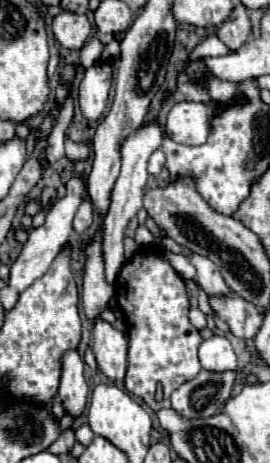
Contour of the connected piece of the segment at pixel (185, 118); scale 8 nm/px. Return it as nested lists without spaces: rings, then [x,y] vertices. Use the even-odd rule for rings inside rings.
[[[182,101],[176,103],[166,119],[166,135],[182,145],[202,145],[208,137],[210,131],[210,123],[208,119],[214,115],[214,107],[212,105],[204,105],[204,103],[190,103],[190,101]]]

